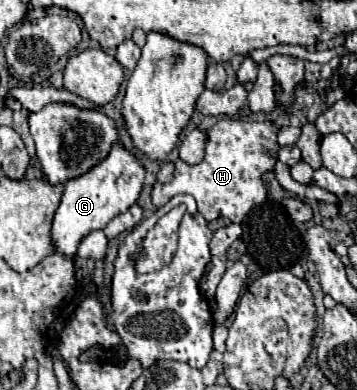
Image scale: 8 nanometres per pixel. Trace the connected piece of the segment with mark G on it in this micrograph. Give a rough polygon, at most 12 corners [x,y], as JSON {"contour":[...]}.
{"contour":[[120,142],[64,184],[52,222],[56,250],[74,256],[138,200],[146,168]]}

